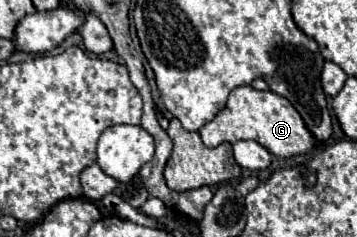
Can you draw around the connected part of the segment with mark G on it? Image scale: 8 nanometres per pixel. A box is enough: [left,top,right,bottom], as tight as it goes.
[198,85,318,159]

